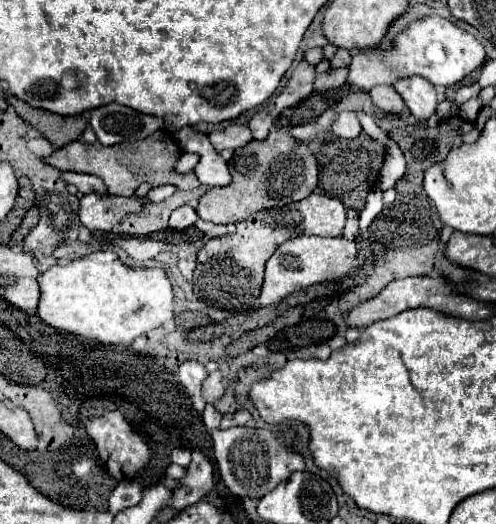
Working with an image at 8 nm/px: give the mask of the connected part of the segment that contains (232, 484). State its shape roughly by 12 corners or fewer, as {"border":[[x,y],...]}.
{"border":[[213,430],[215,460],[235,496],[261,498],[301,472],[289,436]]}

